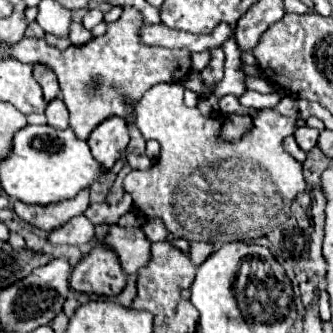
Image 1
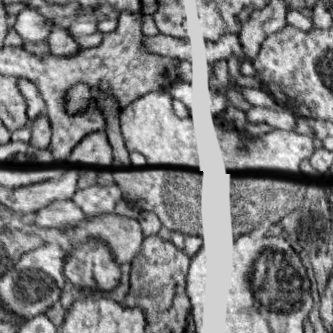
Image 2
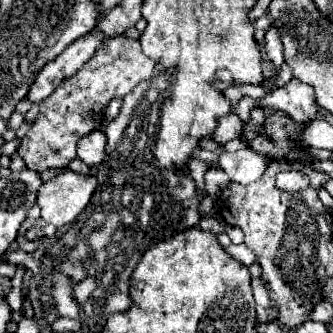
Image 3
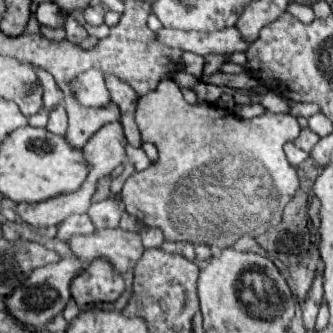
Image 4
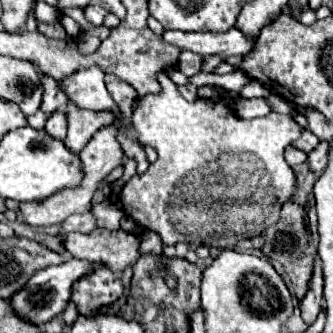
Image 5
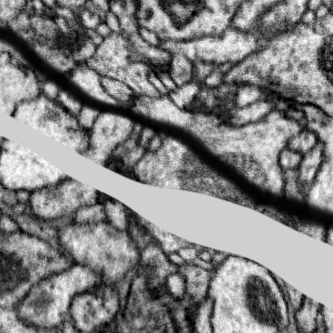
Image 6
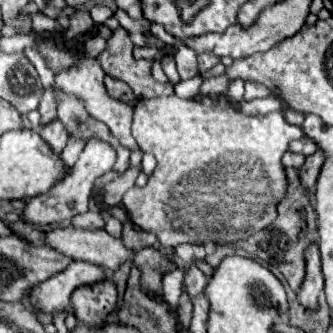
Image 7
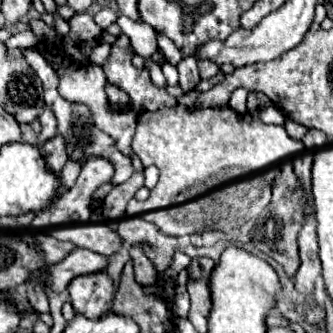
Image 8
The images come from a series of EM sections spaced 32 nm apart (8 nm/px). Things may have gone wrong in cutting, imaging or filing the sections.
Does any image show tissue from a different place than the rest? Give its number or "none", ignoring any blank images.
3

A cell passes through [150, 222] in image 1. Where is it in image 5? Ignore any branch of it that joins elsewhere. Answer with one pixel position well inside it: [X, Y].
[151, 243]

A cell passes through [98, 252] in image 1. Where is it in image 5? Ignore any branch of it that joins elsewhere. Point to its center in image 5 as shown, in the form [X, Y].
[100, 287]

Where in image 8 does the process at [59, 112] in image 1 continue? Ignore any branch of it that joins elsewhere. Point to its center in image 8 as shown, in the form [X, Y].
[56, 149]

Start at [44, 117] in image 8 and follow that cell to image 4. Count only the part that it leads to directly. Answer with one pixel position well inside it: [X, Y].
[52, 96]

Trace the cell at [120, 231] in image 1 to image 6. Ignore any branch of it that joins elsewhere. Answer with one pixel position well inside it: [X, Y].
[113, 256]

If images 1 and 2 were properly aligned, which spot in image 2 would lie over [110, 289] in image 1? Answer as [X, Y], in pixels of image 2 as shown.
[106, 280]

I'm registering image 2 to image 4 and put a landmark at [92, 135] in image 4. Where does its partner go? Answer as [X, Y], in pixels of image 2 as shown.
[74, 149]

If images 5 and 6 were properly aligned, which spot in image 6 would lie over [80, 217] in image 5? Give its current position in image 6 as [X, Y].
[87, 209]

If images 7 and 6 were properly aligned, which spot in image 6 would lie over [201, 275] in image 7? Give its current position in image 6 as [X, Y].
[206, 274]

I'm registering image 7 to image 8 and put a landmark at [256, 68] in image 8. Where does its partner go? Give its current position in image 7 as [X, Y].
[254, 59]

